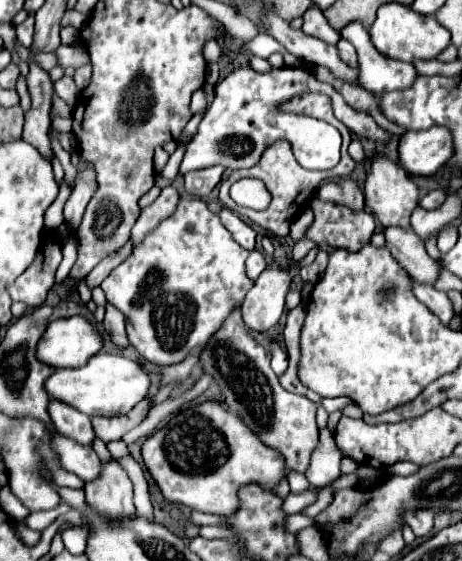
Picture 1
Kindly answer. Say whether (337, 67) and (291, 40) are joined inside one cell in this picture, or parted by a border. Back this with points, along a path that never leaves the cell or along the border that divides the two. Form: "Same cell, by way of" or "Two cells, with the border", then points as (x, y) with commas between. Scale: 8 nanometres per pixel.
Same cell, by way of (314, 56)

